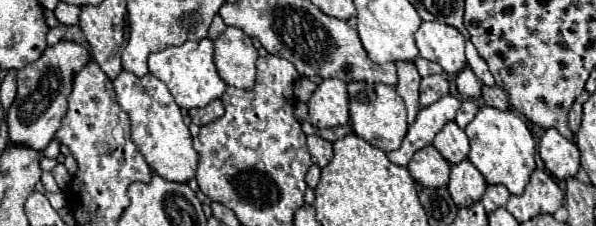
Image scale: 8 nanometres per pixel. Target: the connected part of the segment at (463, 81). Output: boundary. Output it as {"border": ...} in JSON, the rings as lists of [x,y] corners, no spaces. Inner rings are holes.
{"border":[[[465,66],[457,74],[457,90],[459,94],[469,96],[469,98],[477,98],[481,94],[481,80],[475,76],[475,72],[471,72],[469,66]]]}

